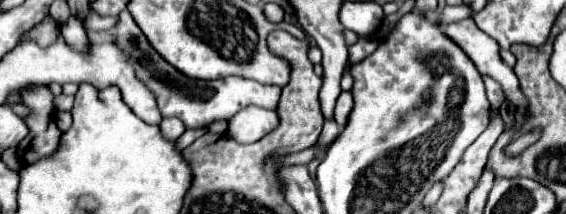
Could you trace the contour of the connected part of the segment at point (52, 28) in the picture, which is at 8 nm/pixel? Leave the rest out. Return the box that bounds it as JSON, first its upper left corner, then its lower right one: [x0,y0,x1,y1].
[22,17,58,45]

